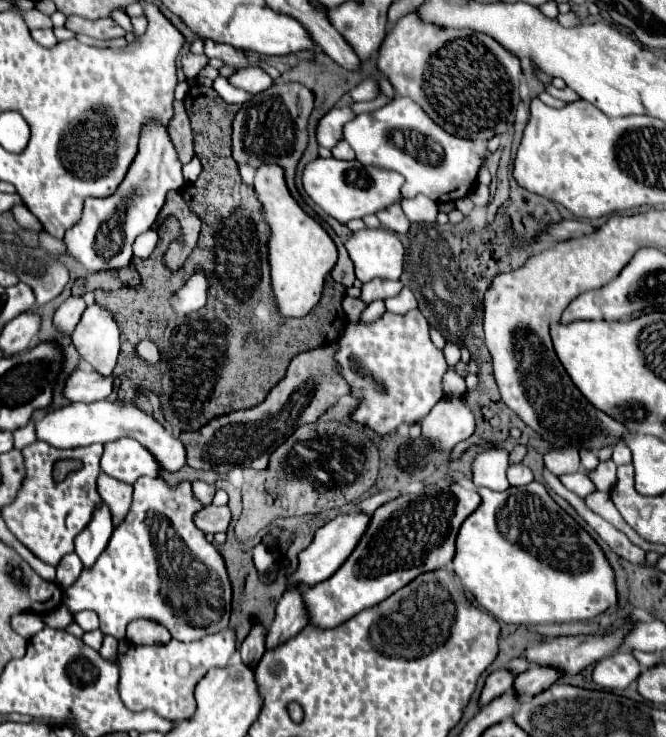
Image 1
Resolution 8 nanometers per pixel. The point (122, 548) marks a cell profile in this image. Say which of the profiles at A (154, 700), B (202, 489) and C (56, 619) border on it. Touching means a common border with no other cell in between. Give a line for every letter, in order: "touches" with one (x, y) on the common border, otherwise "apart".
A: touches (199, 638)
B: touches (195, 496)
C: touches (67, 608)

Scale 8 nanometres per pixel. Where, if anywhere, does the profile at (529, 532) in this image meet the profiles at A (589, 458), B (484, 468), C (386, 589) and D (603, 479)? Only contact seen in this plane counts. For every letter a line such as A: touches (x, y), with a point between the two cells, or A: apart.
A: apart
B: touches (494, 490)
C: touches (462, 523)
D: apart

